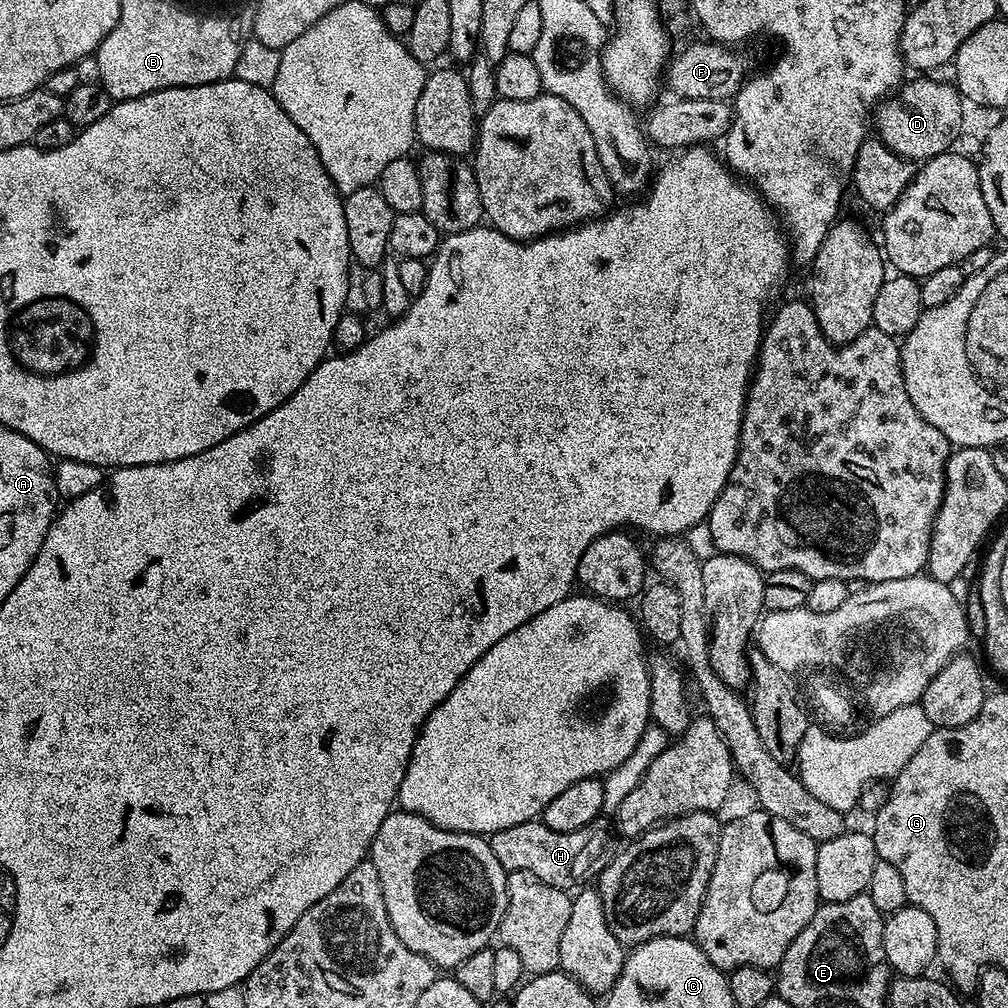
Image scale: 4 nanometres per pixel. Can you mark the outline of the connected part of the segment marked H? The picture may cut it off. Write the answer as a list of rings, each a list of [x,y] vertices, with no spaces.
[[[540,818],[527,820],[518,826],[506,826],[506,830],[491,833],[490,843],[494,850],[494,858],[498,858],[507,873],[534,874],[534,878],[542,878],[546,886],[575,889],[585,883],[583,880],[587,876],[599,877],[618,851],[613,825],[609,821],[607,824],[606,820],[601,818],[593,824],[582,826],[582,830],[569,832],[550,830],[550,826],[546,826]]]

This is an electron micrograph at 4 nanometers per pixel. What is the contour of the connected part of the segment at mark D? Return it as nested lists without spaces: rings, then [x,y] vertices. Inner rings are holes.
[[[932,78],[909,79],[901,83],[895,93],[889,95],[883,101],[882,106],[877,107],[874,112],[874,132],[879,140],[890,150],[897,152],[906,160],[913,162],[923,162],[934,158],[938,154],[949,151],[956,140],[956,135],[960,132],[960,127],[964,124],[965,101],[956,90],[955,83],[943,84],[940,80],[928,80]]]

